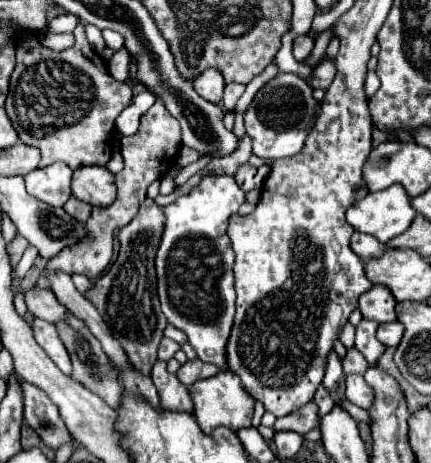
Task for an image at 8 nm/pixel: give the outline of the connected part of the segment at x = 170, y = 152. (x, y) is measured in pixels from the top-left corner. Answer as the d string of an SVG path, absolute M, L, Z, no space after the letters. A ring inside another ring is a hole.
M156 99L156 103L148 109L148 113L142 115L140 119L140 129L134 137L122 137L122 157L124 157L124 169L116 175L116 187L118 187L118 197L110 207L94 207L90 219L86 221L86 235L76 241L72 247L62 249L56 257L52 257L46 265L46 271L52 269L62 269L66 273L82 273L90 279L96 279L104 273L104 269L110 263L112 257L112 239L114 239L114 229L124 227L136 217L136 211L140 203L146 199L146 189L154 179L164 177L178 159L180 151L180 125L178 119L174 119L164 103Z

